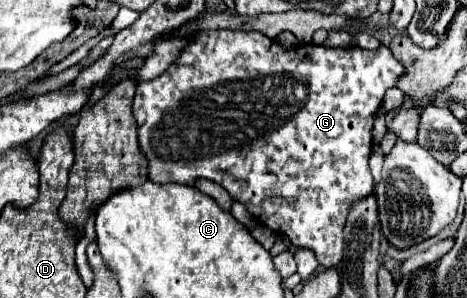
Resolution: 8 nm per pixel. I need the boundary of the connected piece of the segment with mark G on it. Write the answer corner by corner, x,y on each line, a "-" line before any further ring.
198,31
180,53
182,55
178,55
162,75
150,81
142,81
134,97
134,117
138,121
140,147
144,147
144,155
150,161
150,167
148,167
150,179
156,183
188,183
188,185
192,185
196,177
212,179
220,183
222,187
226,187
234,199
242,201
246,209
254,217
258,217
264,225
268,225
272,231
280,235
286,235
294,247
312,249
322,267
338,265
344,253
342,229
346,223
348,209
352,201
366,197
370,191
374,191
374,179
368,167
368,161
372,155
374,115
384,99
386,89
394,87
396,79
404,73
404,65
384,45
376,51
362,49
362,47
340,49
340,47
324,47
324,45
312,45
312,43
286,49
276,39
270,39
256,31

